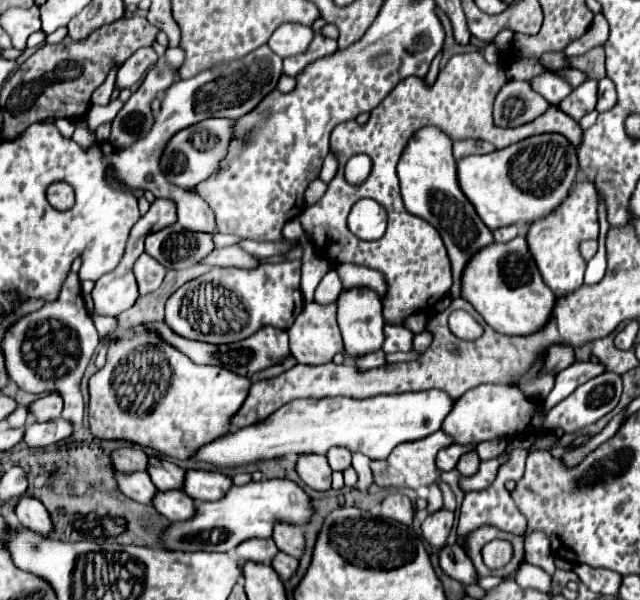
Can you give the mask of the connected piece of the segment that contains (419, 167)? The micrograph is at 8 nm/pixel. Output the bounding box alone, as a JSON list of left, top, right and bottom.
[398,126,494,298]

